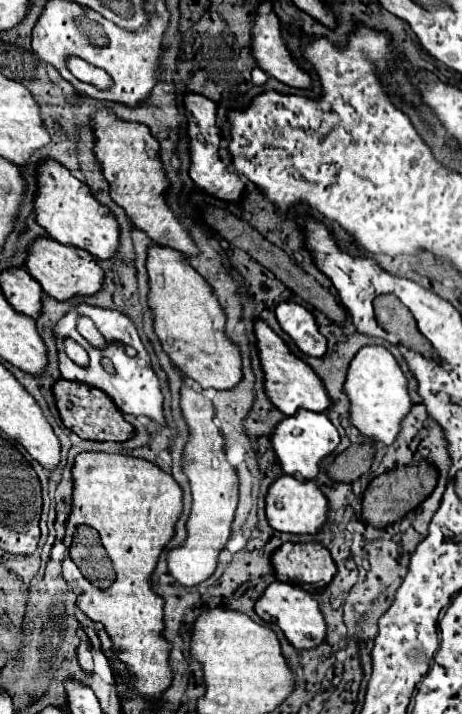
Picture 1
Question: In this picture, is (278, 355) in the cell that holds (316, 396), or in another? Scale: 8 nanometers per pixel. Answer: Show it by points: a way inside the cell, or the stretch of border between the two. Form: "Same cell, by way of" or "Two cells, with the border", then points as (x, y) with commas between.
Same cell, by way of (289, 365)

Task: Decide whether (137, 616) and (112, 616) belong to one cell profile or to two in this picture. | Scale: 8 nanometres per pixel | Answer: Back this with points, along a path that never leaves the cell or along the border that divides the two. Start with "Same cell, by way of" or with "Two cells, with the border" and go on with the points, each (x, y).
Same cell, by way of (123, 609)

